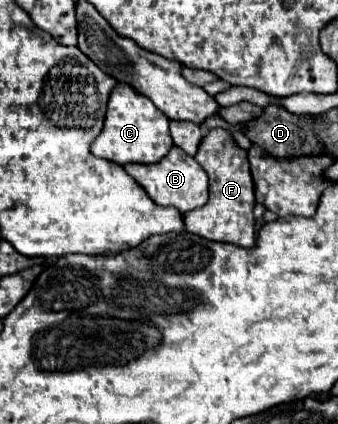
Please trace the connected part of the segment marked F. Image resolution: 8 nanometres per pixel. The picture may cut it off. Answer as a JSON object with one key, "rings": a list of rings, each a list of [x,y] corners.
{"rings":[[[213,128],[199,144],[195,160],[209,176],[209,202],[199,210],[191,210],[191,214],[185,214],[185,230],[207,240],[249,248],[251,244],[255,244],[255,192],[247,152],[243,152],[243,148],[235,144],[233,136],[227,130]]]}

